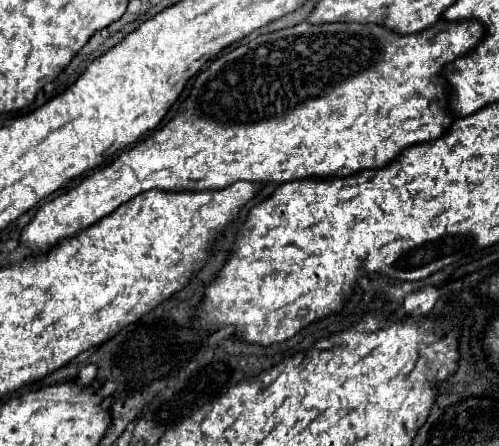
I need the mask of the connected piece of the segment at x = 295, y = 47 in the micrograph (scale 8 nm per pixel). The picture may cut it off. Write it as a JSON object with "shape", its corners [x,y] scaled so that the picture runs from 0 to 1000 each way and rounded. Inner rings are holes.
{"shape":[[[952,43],[944,47],[876,47],[872,56],[864,56],[860,65],[844,70],[844,74],[828,74],[828,78],[800,78],[788,74],[764,56],[719,56],[719,52],[647,52],[647,56],[623,56],[623,52],[599,52],[591,61],[579,65],[563,65],[563,70],[547,70],[547,74],[531,74],[519,78],[511,87],[503,87],[503,96],[495,101],[479,101],[475,110],[427,132],[411,159],[403,159],[387,186],[387,200],[379,209],[379,217],[363,231],[359,253],[319,294],[311,294],[307,303],[299,303],[295,312],[279,316],[271,330],[246,339],[222,370],[194,379],[190,388],[174,392],[158,419],[110,442],[106,451],[90,455],[78,464],[78,473],[70,478],[70,487],[62,491],[62,500],[42,518],[38,531],[38,549],[58,558],[62,572],[90,572],[98,558],[106,558],[118,540],[138,536],[158,527],[166,513],[174,513],[178,504],[202,496],[206,487],[214,487],[218,478],[226,478],[238,460],[255,455],[259,446],[275,442],[279,433],[303,428],[303,424],[319,424],[319,428],[423,428],[423,424],[451,424],[475,406],[503,406],[503,410],[575,410],[575,406],[599,406],[599,401],[663,401],[663,397],[699,397],[707,388],[731,383],[731,379],[764,379],[772,370],[780,370],[788,361],[788,352],[796,352],[796,343],[820,334],[824,325],[836,321],[856,321],[868,316],[876,307],[884,307],[896,285],[904,280],[908,262],[900,258],[900,235],[896,235],[896,200],[892,200],[892,182],[884,173],[884,155],[892,150],[892,141],[904,141],[916,123],[932,123],[940,119],[960,92],[968,87],[968,56]]]}

